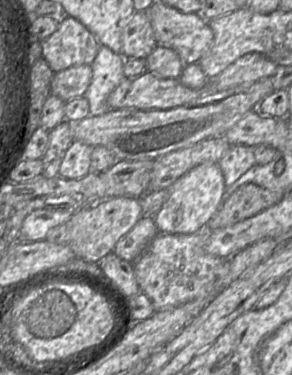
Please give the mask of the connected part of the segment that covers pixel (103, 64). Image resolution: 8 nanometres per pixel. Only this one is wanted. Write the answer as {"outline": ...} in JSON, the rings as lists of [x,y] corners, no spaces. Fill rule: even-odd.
{"outline":[[[106,46],[100,47],[91,64],[92,79],[85,93],[90,108],[89,116],[100,116],[109,110],[109,95],[126,78],[123,74],[124,62],[121,54]]]}

